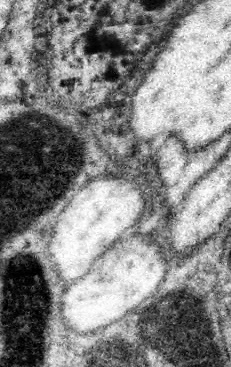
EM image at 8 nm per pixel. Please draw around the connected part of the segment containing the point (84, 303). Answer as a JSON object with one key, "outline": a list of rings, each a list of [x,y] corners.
{"outline":[[[132,236],[112,246],[92,264],[90,272],[82,276],[63,294],[63,319],[75,332],[90,333],[94,328],[104,328],[112,320],[134,310],[144,302],[162,282],[166,274],[166,260],[156,242],[146,242],[146,236]]]}

